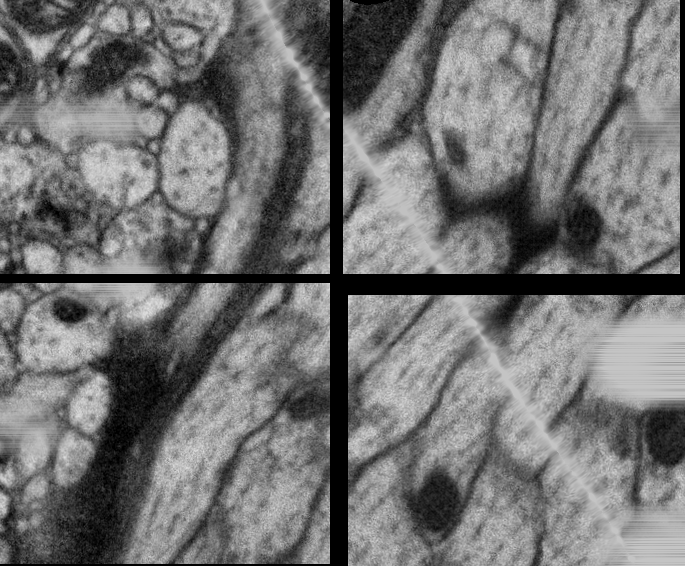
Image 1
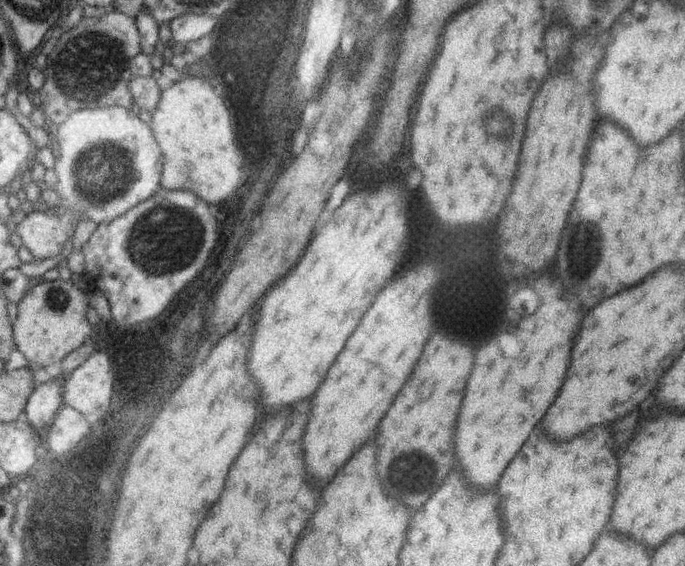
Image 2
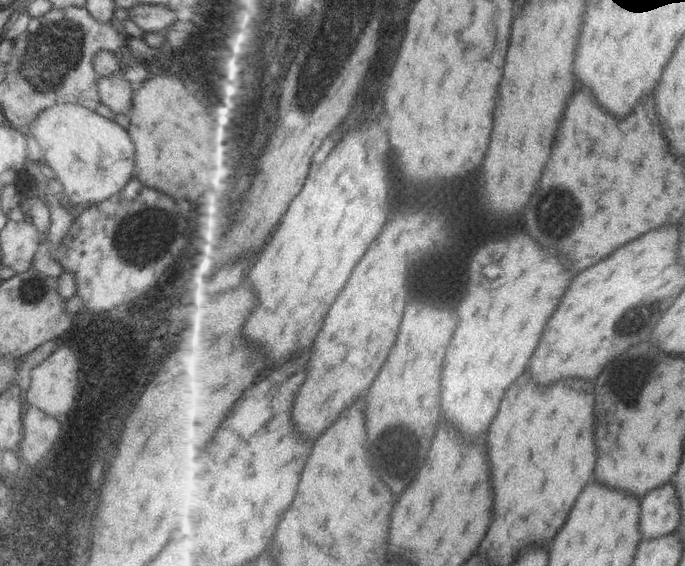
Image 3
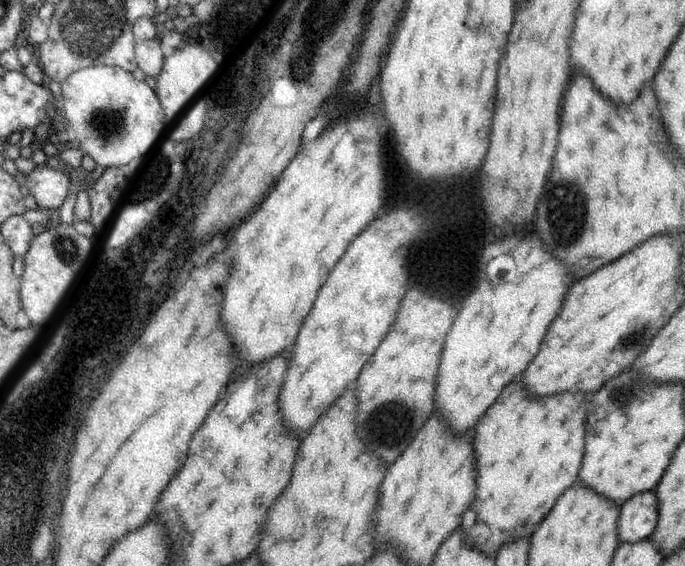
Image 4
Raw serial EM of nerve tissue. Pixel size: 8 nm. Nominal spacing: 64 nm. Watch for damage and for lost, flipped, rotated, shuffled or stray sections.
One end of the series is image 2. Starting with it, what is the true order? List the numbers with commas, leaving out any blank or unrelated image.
2, 4, 3, 1

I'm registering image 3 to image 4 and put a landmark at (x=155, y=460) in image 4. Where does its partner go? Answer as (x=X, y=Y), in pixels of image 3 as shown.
(x=168, y=494)

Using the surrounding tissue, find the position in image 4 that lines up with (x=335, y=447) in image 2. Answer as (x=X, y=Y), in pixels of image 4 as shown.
(x=307, y=412)

